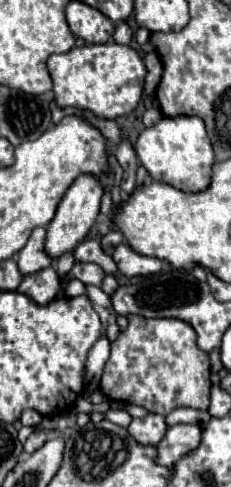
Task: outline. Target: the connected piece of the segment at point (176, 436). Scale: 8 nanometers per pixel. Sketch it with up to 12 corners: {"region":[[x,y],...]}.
{"region":[[169,426],[157,462],[175,466],[201,444],[201,428]]}

